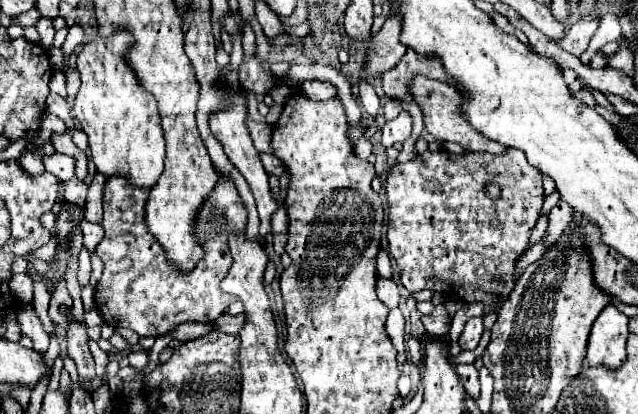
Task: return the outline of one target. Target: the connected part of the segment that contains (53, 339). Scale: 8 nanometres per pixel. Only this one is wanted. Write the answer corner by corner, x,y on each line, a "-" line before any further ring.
50,333
50,347
48,351
44,353
44,359
46,359
46,365
54,367
54,359
60,355
60,343
58,343
58,335
56,333

